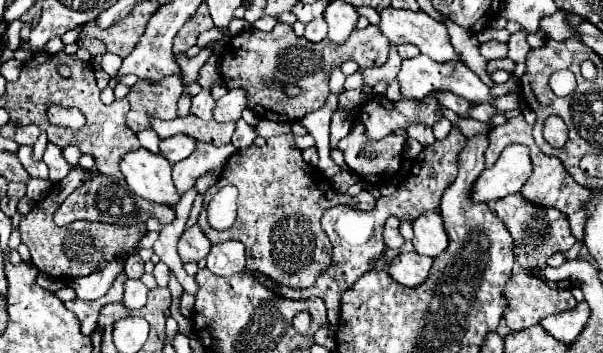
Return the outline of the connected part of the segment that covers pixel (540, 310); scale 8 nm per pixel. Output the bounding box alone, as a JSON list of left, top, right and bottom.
[504,274,576,332]

